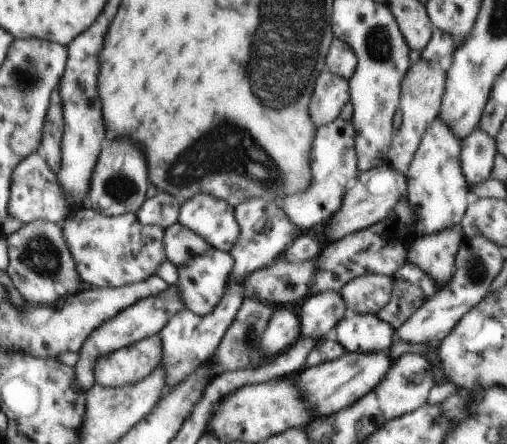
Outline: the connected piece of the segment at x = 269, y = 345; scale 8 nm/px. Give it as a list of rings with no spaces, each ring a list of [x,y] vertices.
[[[280,308],[274,312],[262,340],[262,348],[266,356],[276,356],[284,352],[288,346],[296,342],[300,336],[300,320],[292,310]]]

